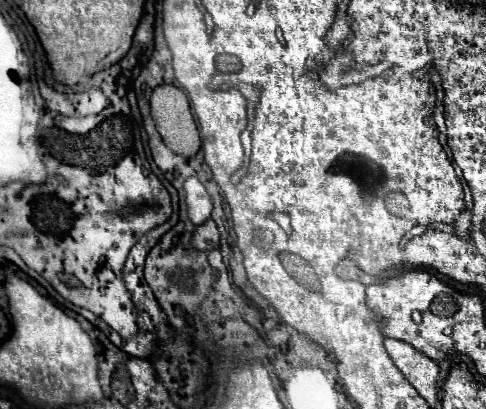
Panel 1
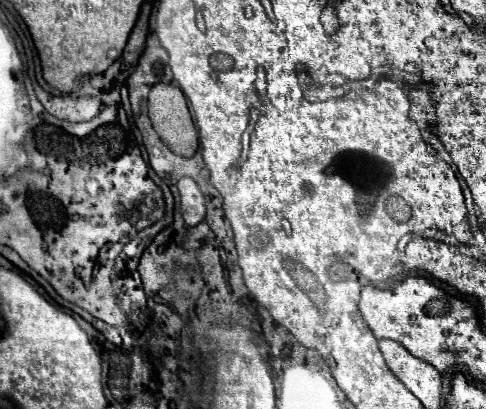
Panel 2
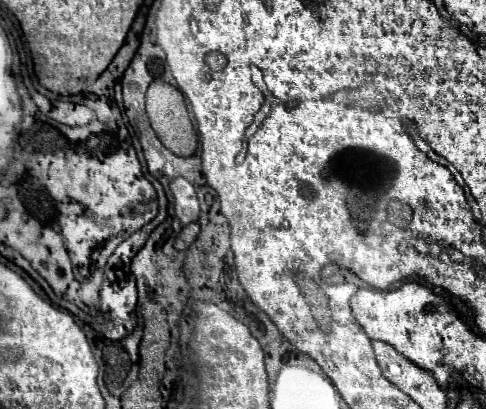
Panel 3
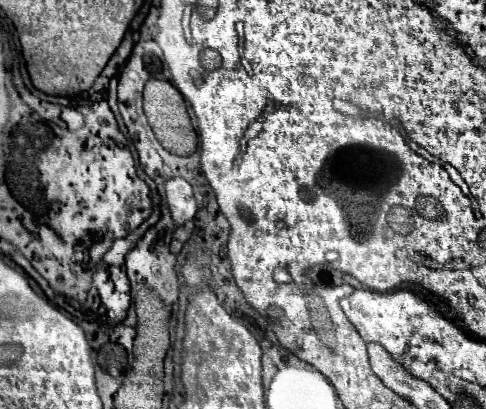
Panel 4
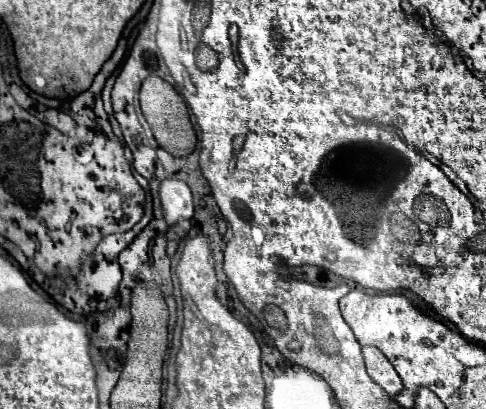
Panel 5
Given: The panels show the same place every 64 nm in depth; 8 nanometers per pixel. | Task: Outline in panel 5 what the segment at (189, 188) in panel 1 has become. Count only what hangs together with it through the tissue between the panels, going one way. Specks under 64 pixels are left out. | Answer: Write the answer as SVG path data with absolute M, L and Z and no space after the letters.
M162 180L160 182L160 206L164 210L164 220L172 226L178 218L192 218L194 204L192 192L182 180Z

